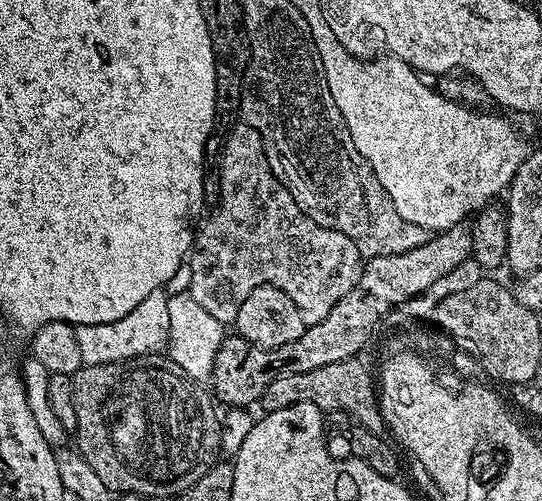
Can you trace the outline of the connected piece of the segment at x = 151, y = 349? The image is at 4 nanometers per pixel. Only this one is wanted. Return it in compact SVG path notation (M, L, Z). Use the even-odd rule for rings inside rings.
M164 288L151 291L131 315L123 315L123 319L114 321L94 321L76 326L79 339L79 355L87 365L99 363L115 363L129 361L132 357L151 357L166 352L171 331L171 314L167 312L170 294Z

